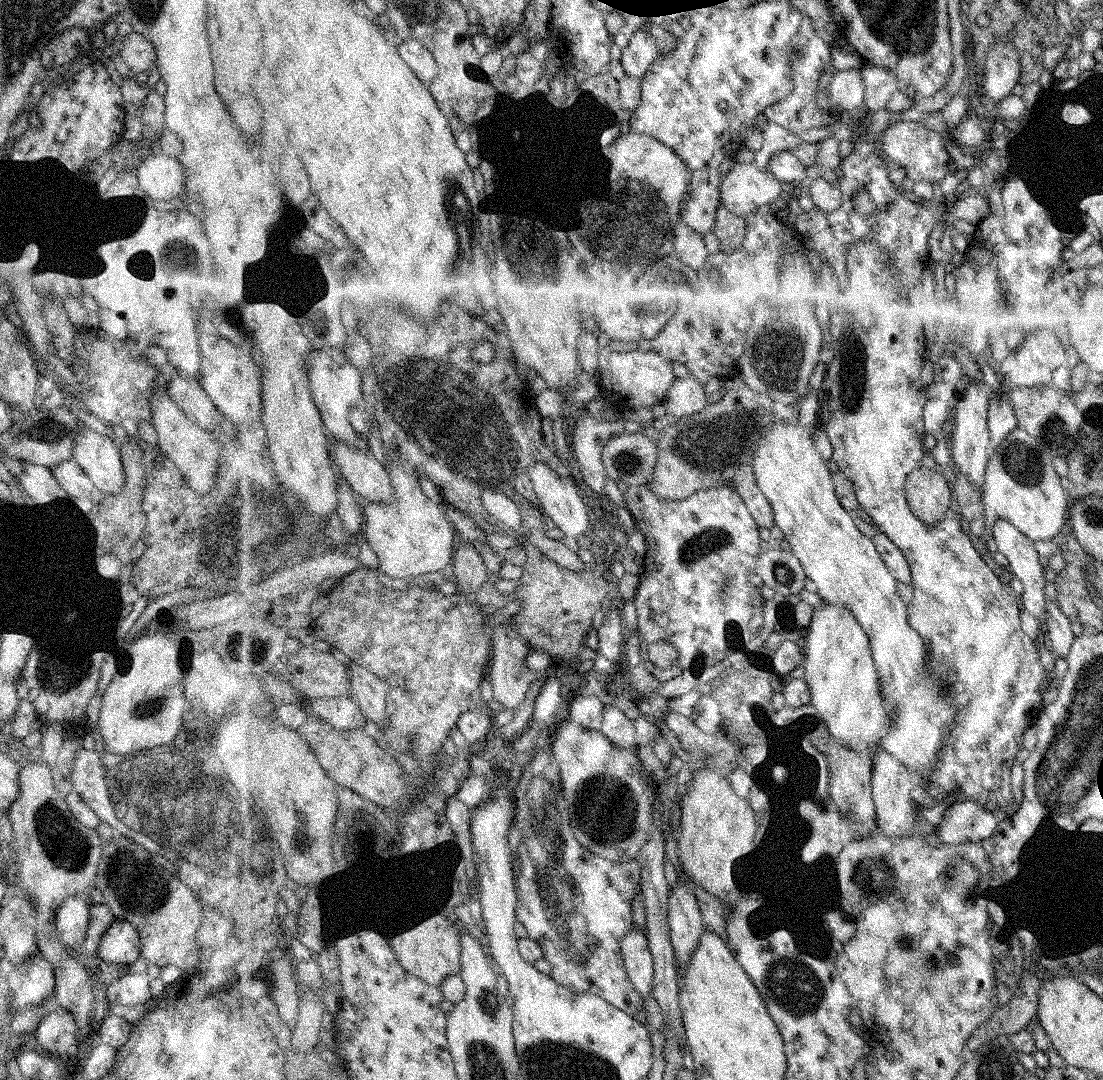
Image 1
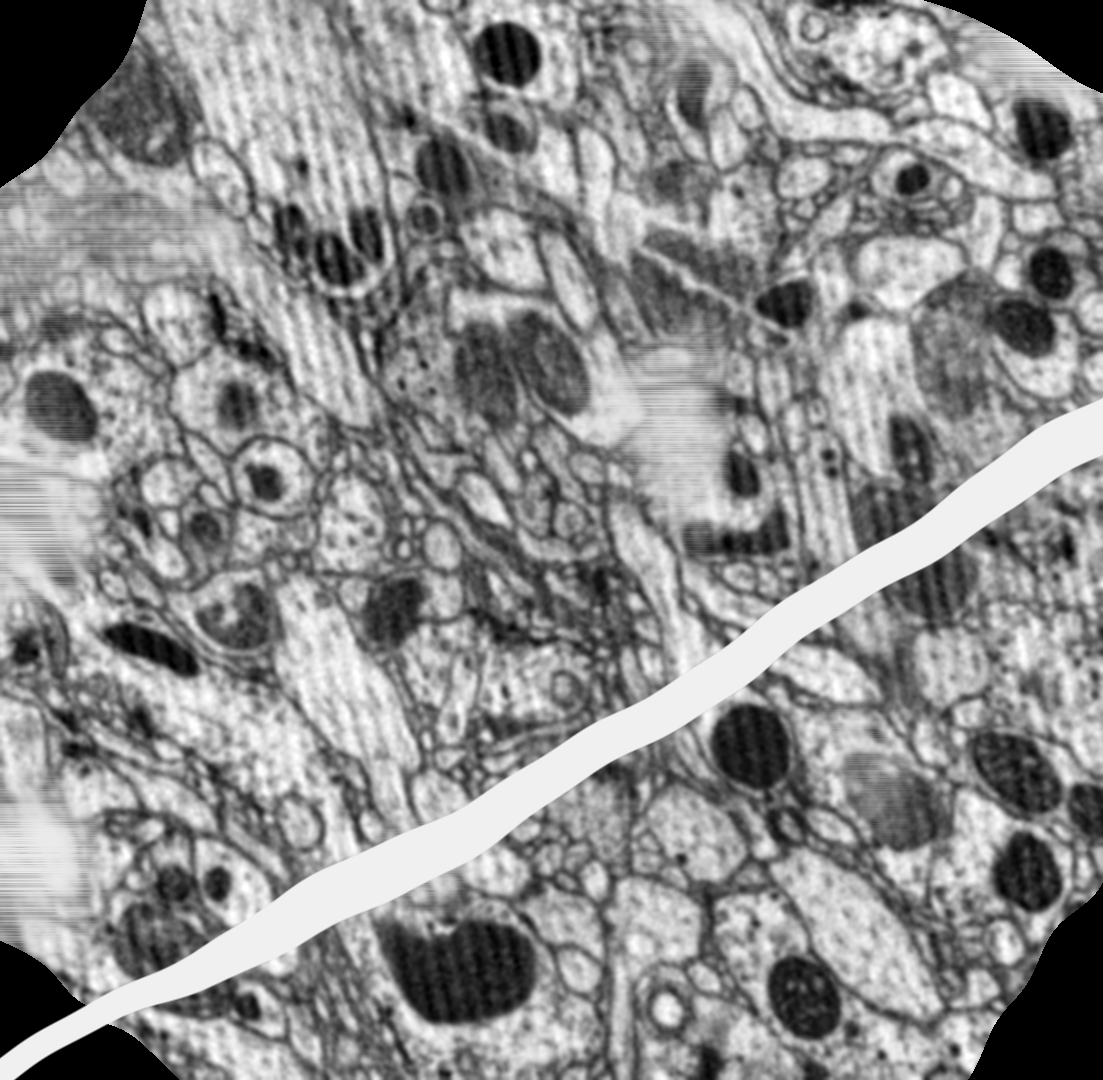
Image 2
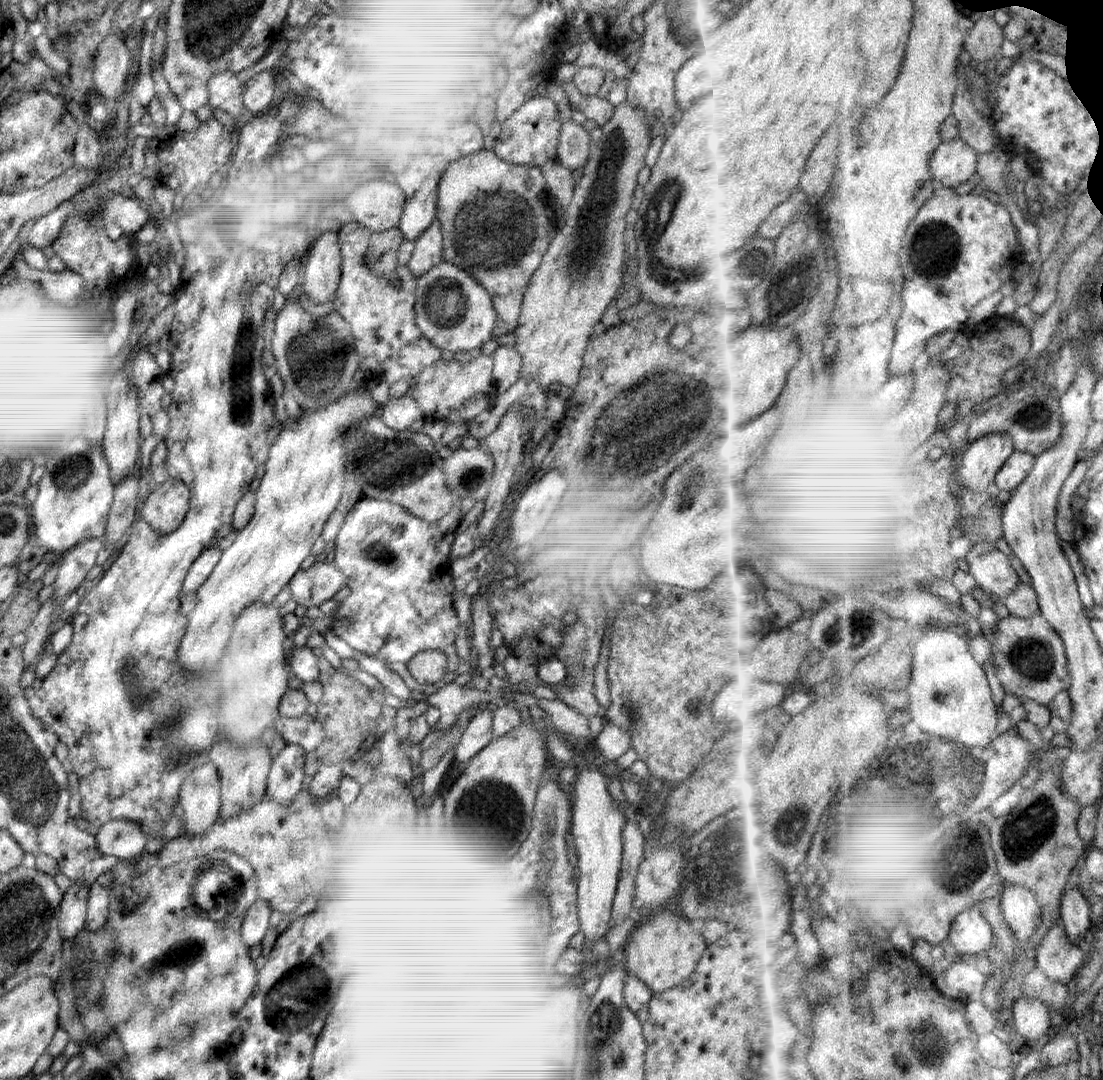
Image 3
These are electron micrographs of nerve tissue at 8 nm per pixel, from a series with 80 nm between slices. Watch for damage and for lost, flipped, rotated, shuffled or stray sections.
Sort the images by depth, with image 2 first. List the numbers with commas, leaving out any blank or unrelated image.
2, 3, 1

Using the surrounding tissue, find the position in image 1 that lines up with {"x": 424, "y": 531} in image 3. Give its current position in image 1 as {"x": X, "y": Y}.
{"x": 668, "y": 519}

